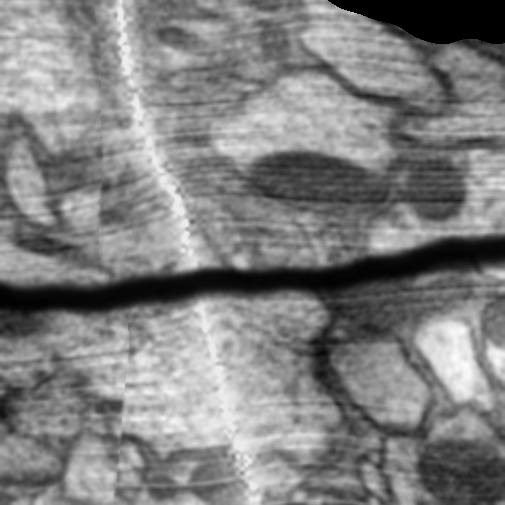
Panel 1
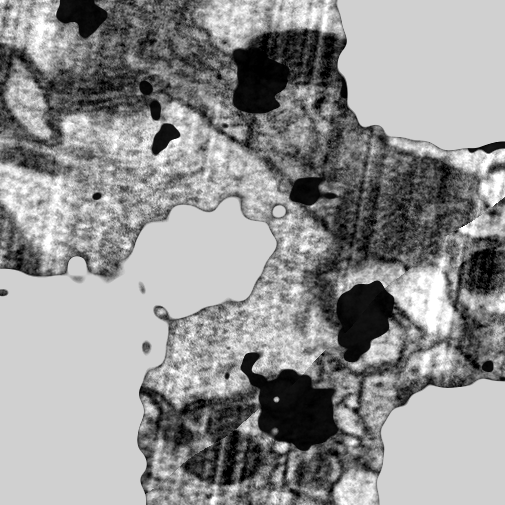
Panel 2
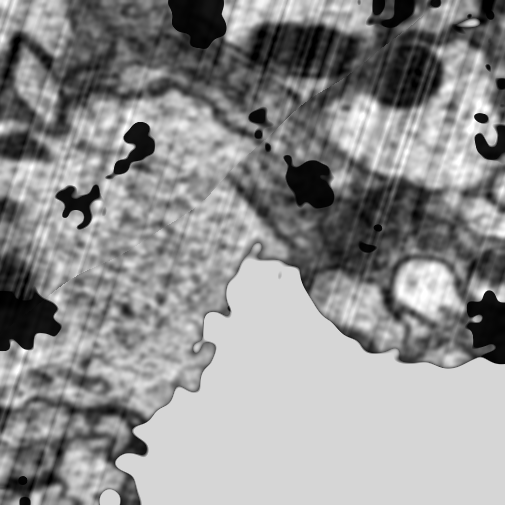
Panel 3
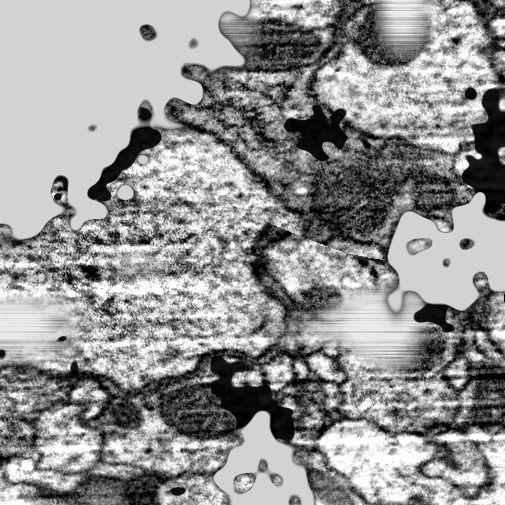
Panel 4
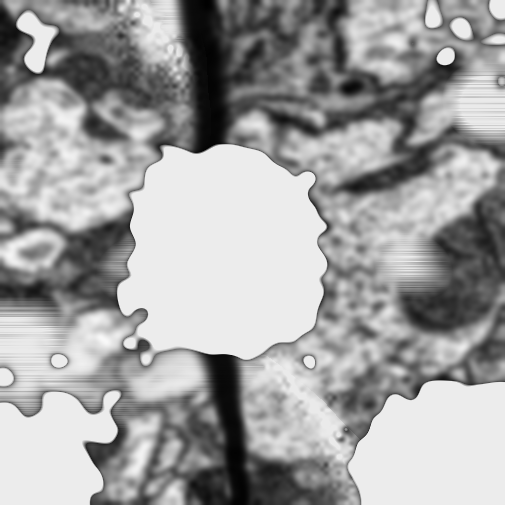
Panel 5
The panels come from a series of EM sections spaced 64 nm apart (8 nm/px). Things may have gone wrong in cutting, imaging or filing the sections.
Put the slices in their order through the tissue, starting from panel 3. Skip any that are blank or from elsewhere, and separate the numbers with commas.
3, 4, 2, 1, 5

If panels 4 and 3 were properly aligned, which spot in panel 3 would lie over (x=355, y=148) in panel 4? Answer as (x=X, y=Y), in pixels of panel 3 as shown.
(x=361, y=187)

